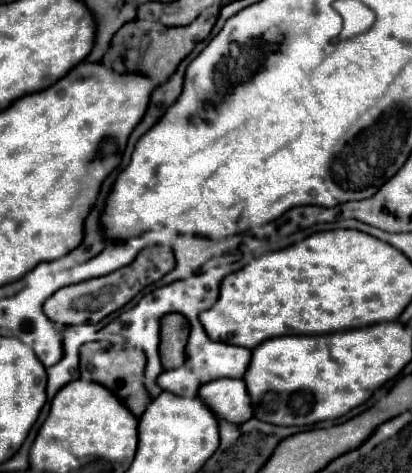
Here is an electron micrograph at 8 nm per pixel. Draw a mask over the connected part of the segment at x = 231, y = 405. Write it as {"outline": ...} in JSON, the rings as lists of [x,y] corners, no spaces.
{"outline":[[[216,379],[198,389],[198,399],[218,417],[240,425],[252,417],[242,379]]]}

